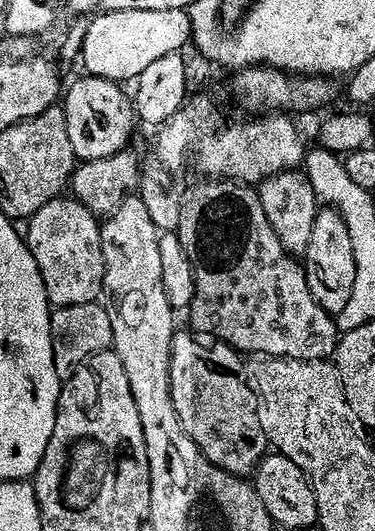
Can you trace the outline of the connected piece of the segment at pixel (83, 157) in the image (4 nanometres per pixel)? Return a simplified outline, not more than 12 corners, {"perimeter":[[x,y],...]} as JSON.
{"perimeter":[[81,76],[63,98],[81,162],[132,140],[135,107],[116,82]]}

